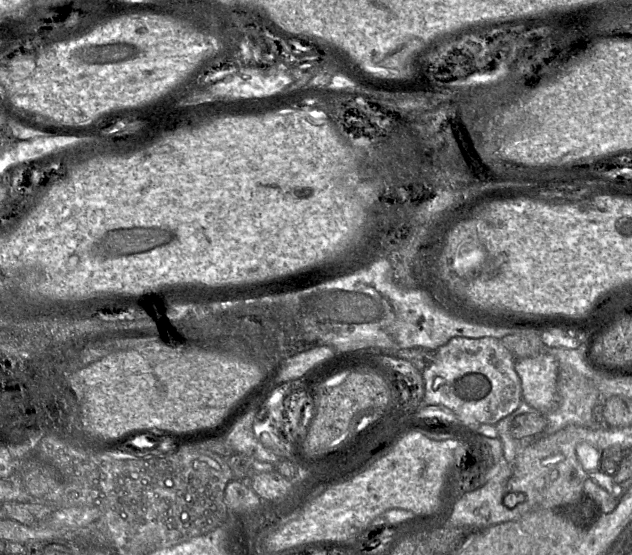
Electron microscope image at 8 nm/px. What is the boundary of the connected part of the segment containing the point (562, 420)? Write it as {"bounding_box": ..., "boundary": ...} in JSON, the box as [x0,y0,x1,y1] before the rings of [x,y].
{"bounding_box":[543,362,610,433],"boundary":[[[559,362],[557,389],[560,395],[560,404],[554,411],[543,415],[547,422],[546,433],[554,433],[570,425],[591,429],[610,428],[603,417],[604,398],[589,379],[565,363]]]}

